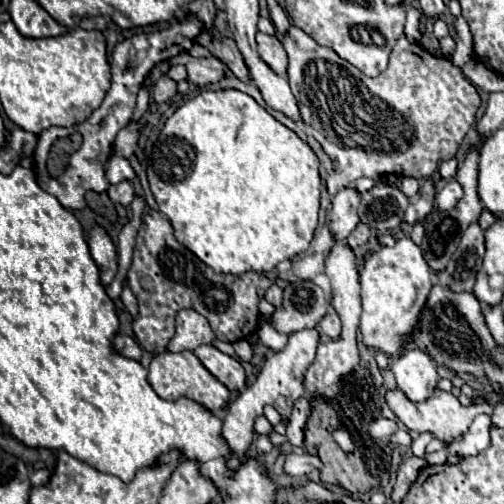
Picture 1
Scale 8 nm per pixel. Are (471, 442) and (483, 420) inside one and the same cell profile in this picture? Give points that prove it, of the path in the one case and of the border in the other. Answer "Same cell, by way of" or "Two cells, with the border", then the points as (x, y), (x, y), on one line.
Same cell, by way of (484, 434)

